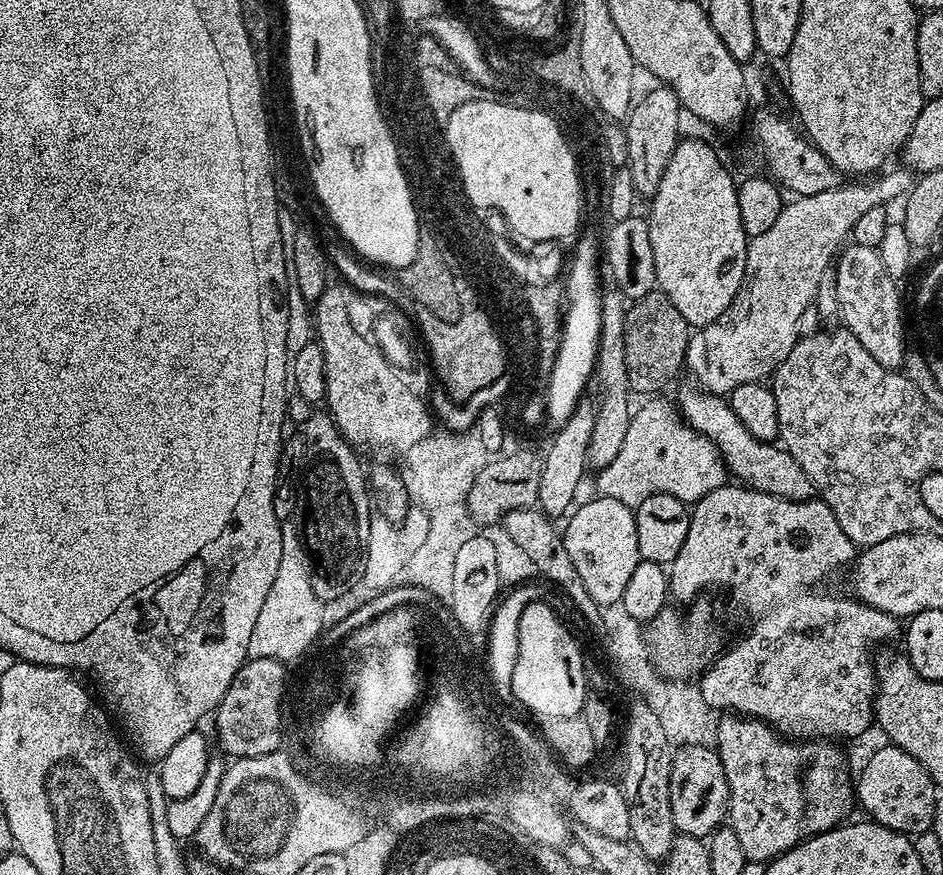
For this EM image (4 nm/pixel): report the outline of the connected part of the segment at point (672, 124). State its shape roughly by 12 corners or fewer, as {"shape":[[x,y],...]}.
{"shape":[[655,86],[626,117],[626,166],[650,198],[676,149],[682,109]]}

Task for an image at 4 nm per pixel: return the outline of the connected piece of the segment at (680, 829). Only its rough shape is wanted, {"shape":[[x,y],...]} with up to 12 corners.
{"shape":[[715,747],[671,753],[669,794],[679,835],[725,823],[728,783]]}

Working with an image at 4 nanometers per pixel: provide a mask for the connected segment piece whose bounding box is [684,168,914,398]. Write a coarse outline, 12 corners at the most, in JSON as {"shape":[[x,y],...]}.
{"shape":[[898,168],[785,203],[749,239],[744,285],[688,338],[724,398],[771,377],[858,218],[901,199]]}

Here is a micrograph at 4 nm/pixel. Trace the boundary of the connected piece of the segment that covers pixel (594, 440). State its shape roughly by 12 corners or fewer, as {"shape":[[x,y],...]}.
{"shape":[[601,295],[594,378],[602,388],[588,468],[614,462],[629,430],[627,299]]}

